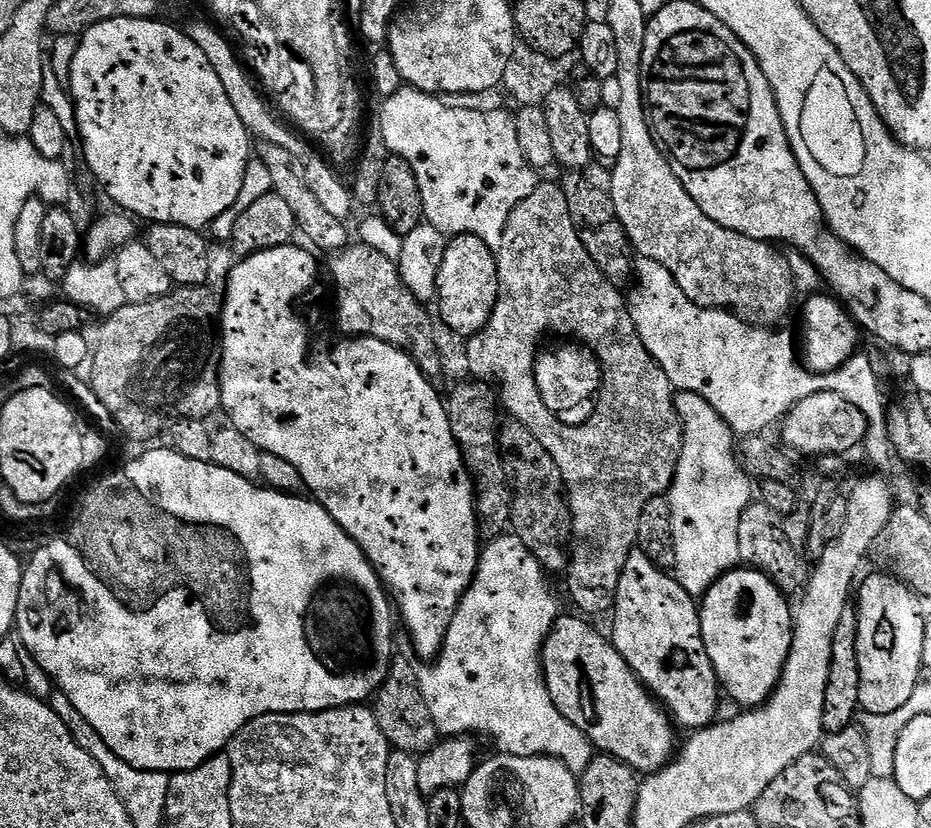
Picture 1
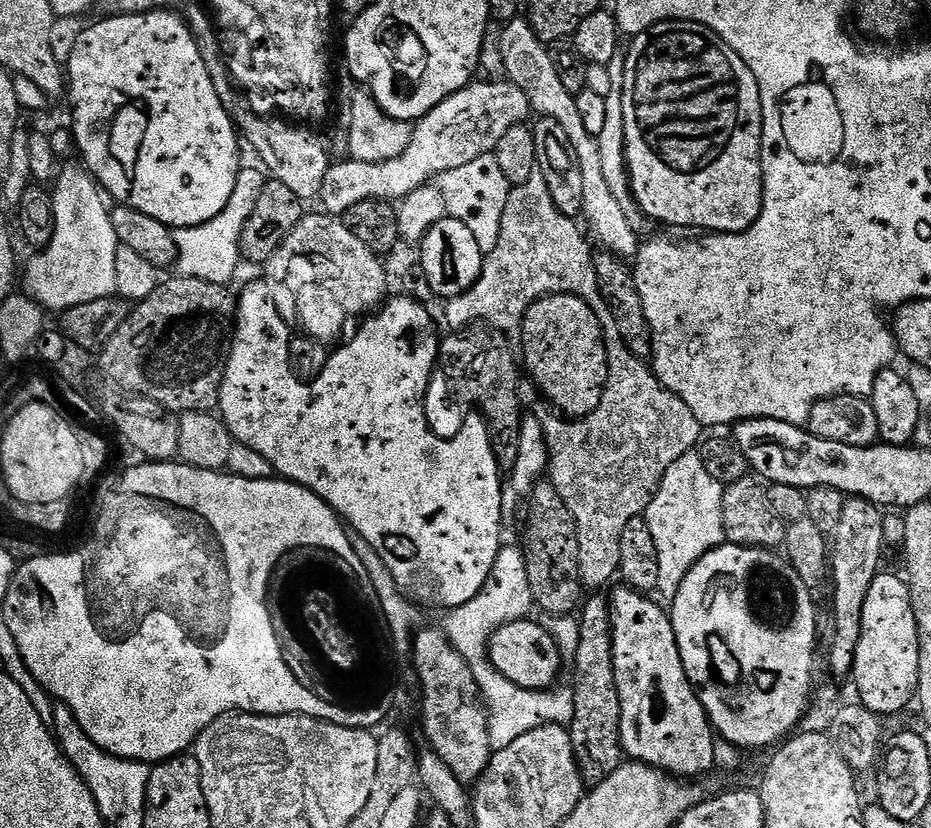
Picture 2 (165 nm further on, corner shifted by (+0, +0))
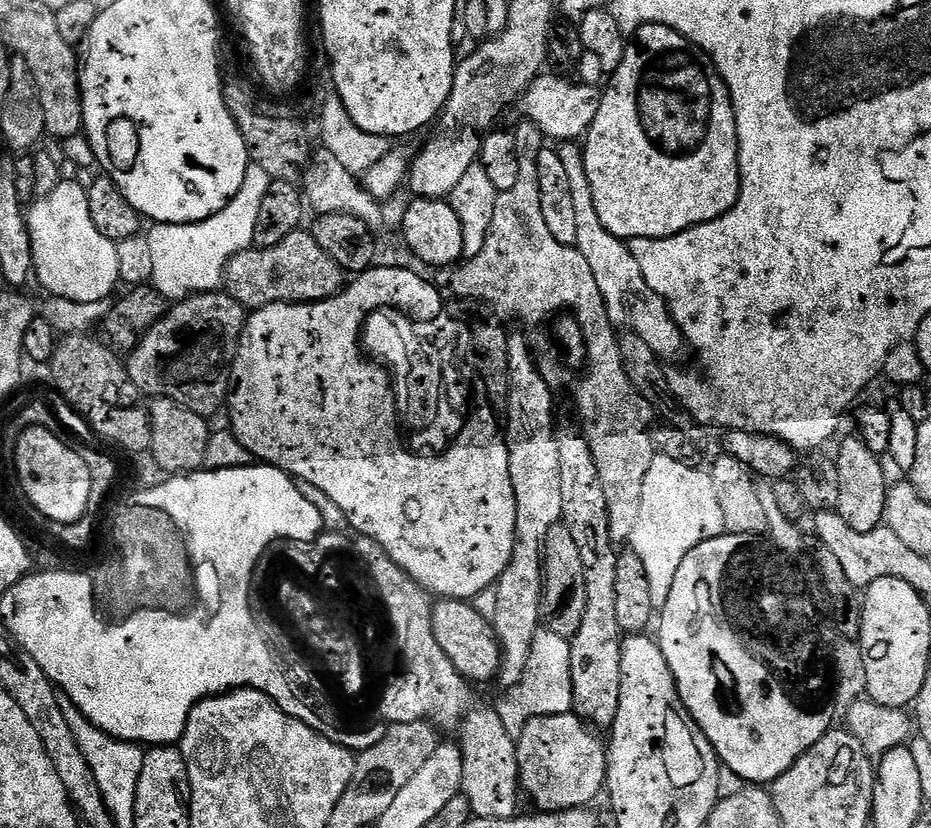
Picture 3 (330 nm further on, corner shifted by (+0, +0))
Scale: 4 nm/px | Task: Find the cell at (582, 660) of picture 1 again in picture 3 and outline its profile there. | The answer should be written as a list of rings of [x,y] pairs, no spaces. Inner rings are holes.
[[[437,599],[432,605],[432,625],[434,636],[442,650],[446,650],[446,658],[454,662],[454,666],[469,682],[476,680],[497,679],[502,655],[500,640],[490,623],[489,617],[484,617],[473,605],[466,600]]]

